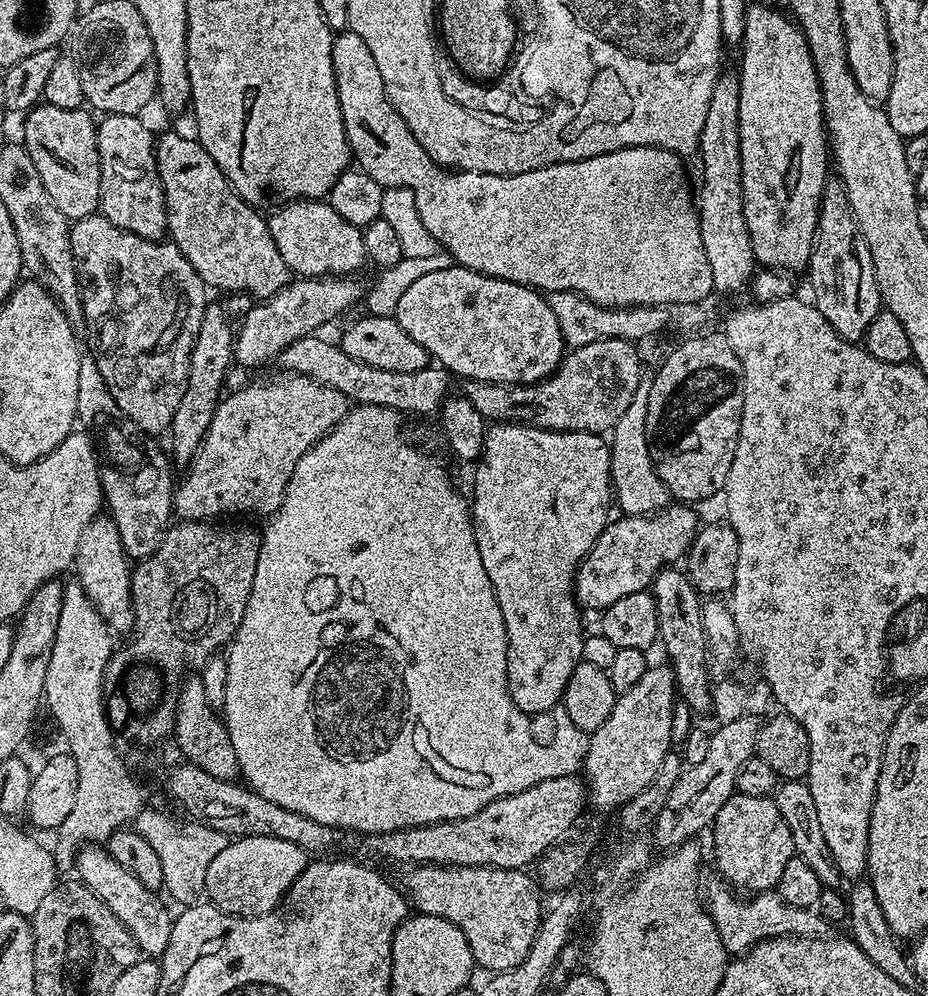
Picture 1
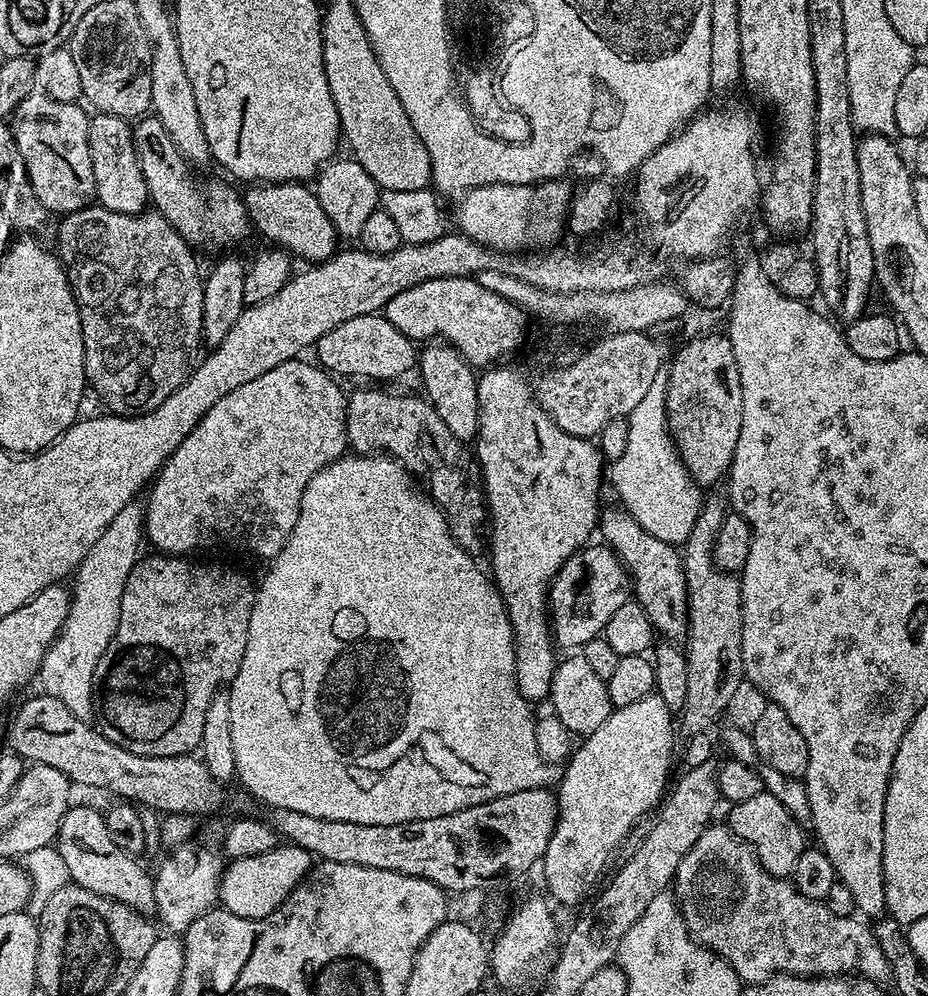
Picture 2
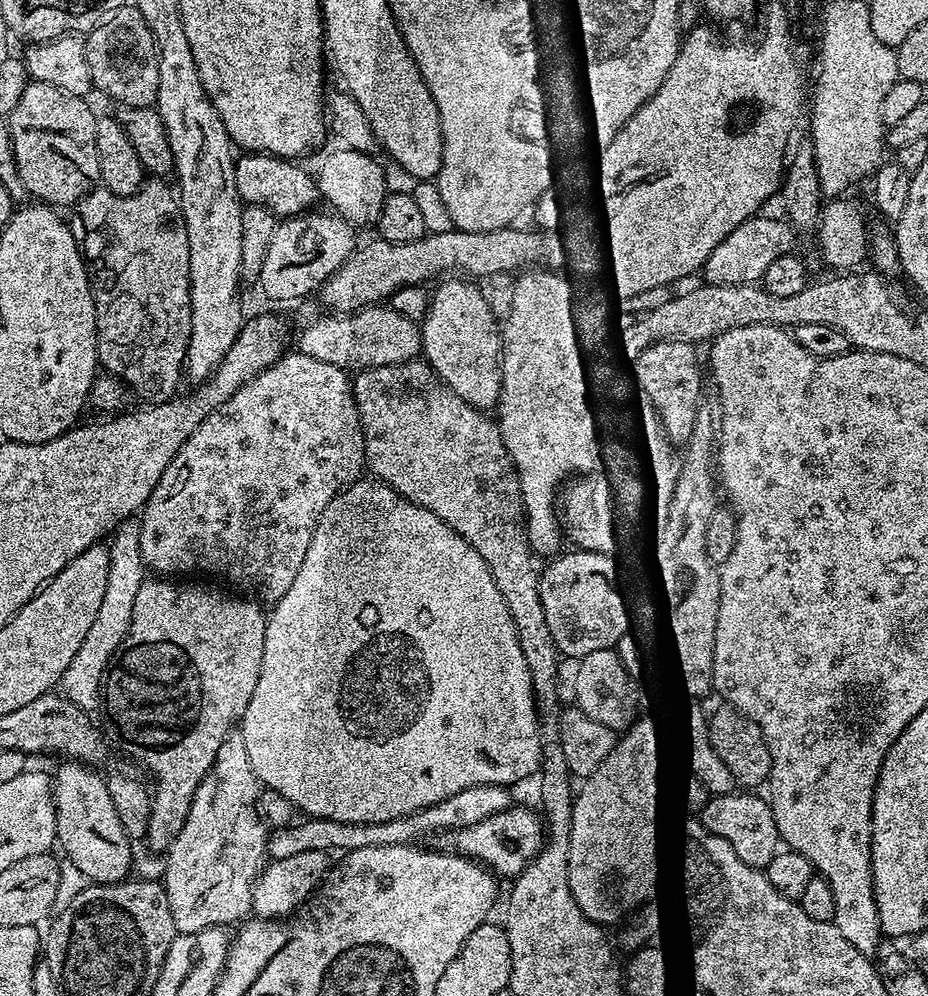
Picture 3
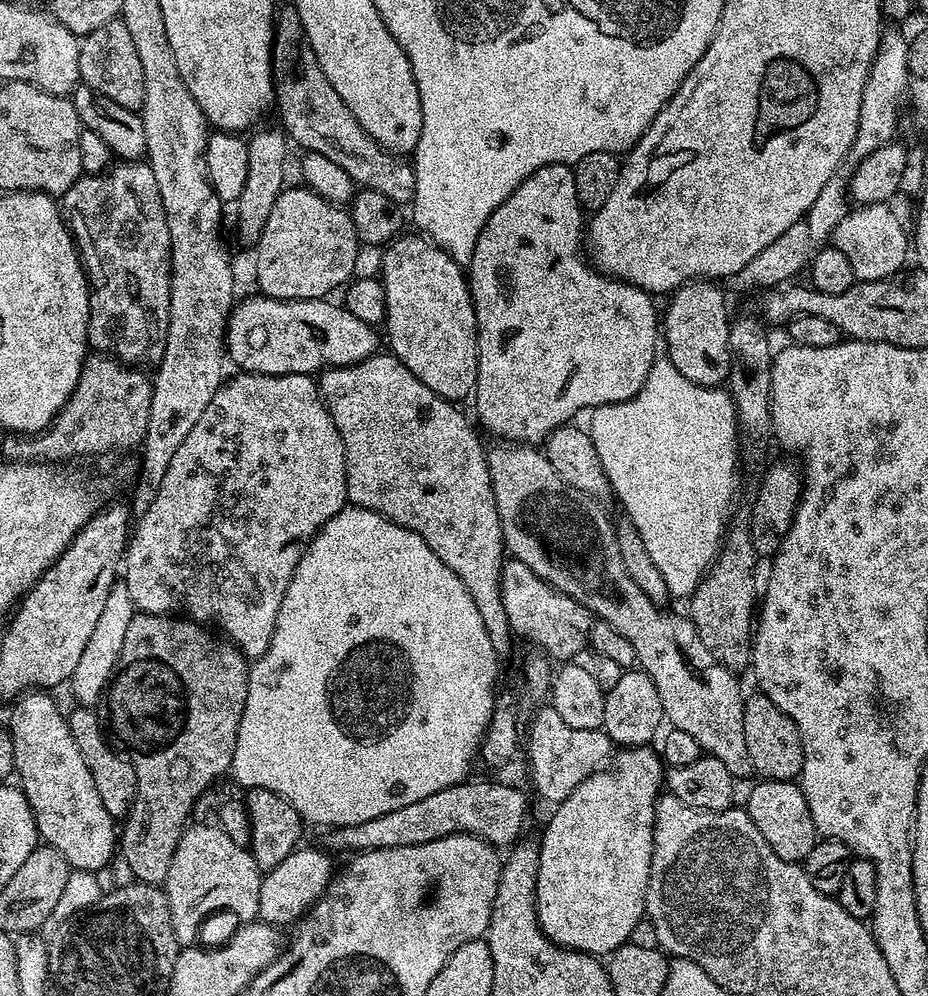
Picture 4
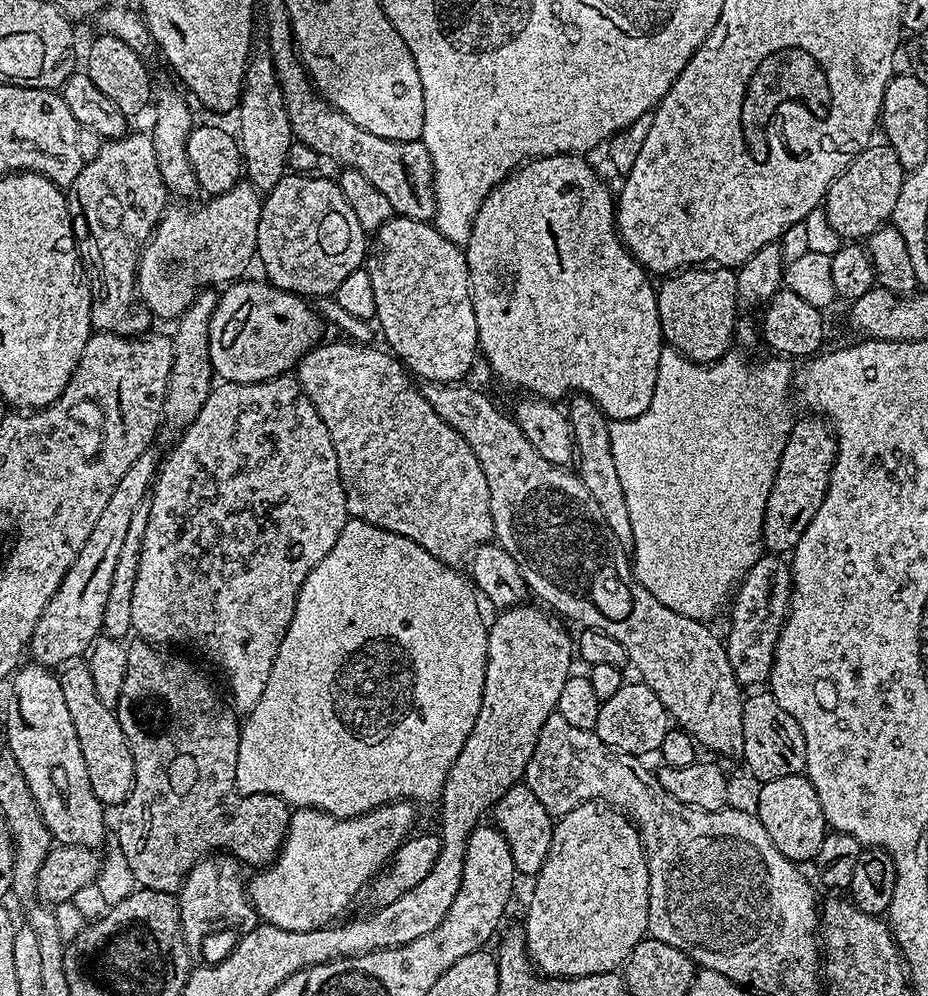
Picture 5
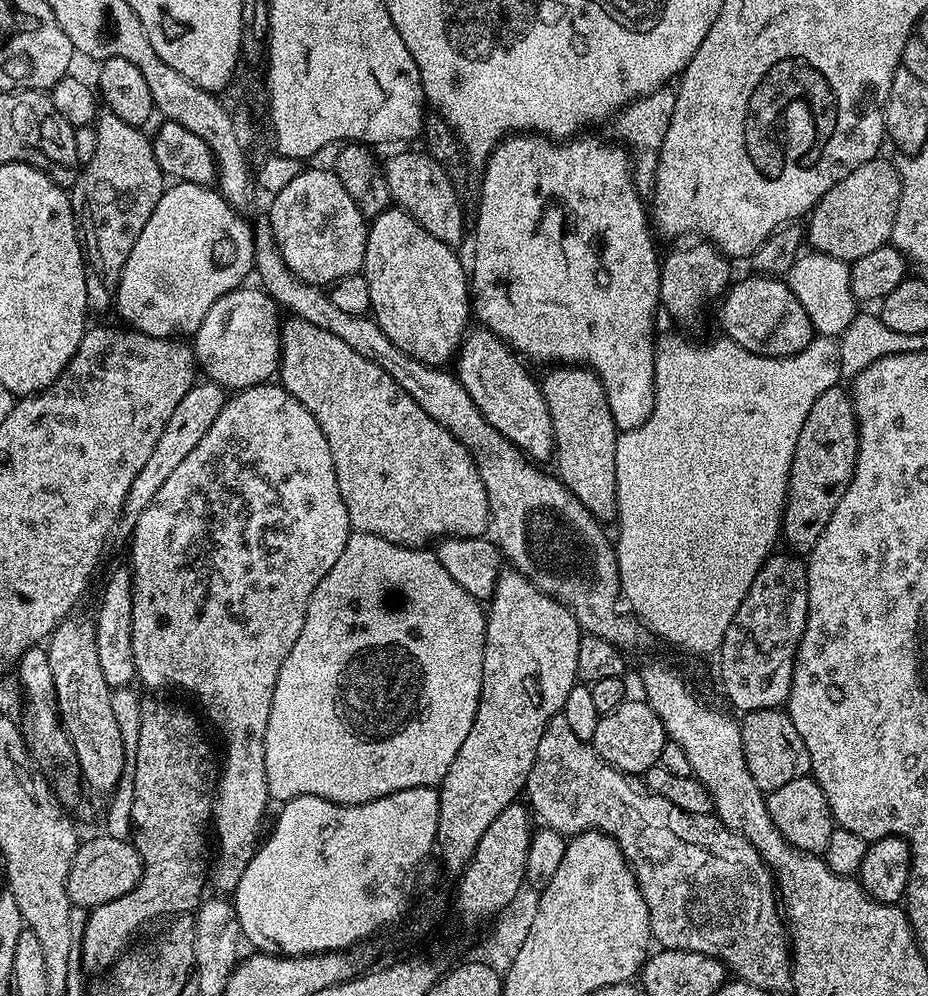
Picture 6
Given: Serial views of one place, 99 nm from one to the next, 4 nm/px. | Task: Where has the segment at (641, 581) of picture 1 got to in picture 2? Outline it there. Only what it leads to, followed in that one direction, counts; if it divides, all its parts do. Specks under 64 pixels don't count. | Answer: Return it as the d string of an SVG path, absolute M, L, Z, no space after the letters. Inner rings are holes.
M594 544L575 552L558 569L556 577L552 579L552 587L548 590L550 627L555 643L561 649L583 649L586 642L603 633L614 610L618 610L618 606L622 606L633 595L628 569L624 567L620 557L607 544Z

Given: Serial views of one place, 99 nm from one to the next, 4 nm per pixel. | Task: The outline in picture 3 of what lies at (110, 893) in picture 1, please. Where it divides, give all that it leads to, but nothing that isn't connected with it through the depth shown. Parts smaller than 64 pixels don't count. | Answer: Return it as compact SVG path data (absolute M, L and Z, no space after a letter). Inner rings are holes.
M79 762L61 763L61 768L54 774L54 783L51 785L51 800L56 810L56 837L59 847L64 847L68 860L85 876L85 881L93 884L119 884L129 875L128 863L132 856L128 853L129 841L124 835L120 823L110 806L108 785L103 775L98 776L91 767Z

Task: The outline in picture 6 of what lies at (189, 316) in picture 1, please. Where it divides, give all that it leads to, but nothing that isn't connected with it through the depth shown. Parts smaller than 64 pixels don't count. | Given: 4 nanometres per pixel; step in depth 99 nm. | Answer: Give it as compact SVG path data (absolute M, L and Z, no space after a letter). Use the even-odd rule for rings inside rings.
M104 110L99 113L94 127L98 150L94 150L94 158L79 169L70 195L86 257L88 307L96 313L113 307L120 272L166 189L166 177L154 158L151 139L144 137L137 125L122 122L118 114Z

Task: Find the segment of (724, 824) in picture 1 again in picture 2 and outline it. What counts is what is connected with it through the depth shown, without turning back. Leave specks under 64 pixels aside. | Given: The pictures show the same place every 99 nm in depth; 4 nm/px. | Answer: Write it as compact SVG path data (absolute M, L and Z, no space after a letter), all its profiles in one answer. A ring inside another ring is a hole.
M766 791L754 794L754 798L747 802L731 805L730 811L732 813L726 821L727 827L739 840L750 845L761 866L772 876L791 877L794 865L798 863L798 854L802 854L806 847L802 824L787 812L778 799Z

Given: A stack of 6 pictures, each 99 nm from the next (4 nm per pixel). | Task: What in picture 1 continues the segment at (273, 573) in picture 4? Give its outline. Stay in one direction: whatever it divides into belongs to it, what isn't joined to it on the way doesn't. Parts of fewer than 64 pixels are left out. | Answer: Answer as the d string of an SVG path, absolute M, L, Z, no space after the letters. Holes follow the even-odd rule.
M284 374L281 377L269 384L252 384L237 392L229 391L221 399L202 446L187 465L184 481L181 484L179 481L172 493L172 506L181 521L216 522L221 519L219 516L232 516L235 512L257 512L263 518L271 517L284 501L284 491L302 454L315 446L348 413L350 401L338 389L305 376Z

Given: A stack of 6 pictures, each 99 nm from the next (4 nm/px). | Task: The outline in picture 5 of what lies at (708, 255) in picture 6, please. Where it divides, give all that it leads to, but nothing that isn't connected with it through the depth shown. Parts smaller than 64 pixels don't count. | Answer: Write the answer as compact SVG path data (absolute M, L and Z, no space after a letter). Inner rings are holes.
M693 266L661 284L656 294L656 313L663 343L695 364L709 366L727 355L734 344L738 319L736 272L723 266Z

